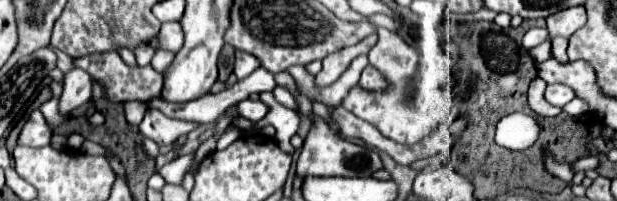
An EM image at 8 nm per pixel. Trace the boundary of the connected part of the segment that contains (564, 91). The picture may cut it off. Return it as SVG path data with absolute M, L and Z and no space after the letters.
M553 84L553 86L547 86L545 98L547 98L547 102L553 104L553 106L565 106L567 102L571 102L571 100L575 98L575 92L573 92L569 86Z

